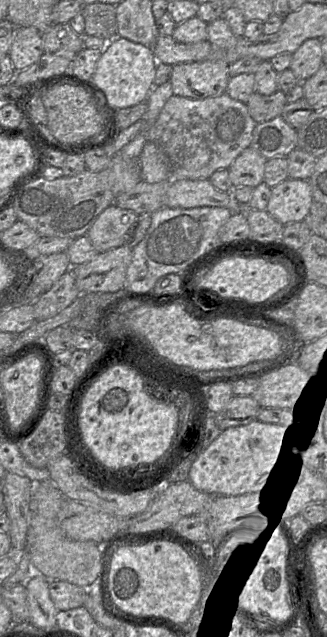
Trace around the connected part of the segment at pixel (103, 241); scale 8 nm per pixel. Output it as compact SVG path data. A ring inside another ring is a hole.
M112 204L99 214L86 235L98 252L122 246L137 217L134 211Z

